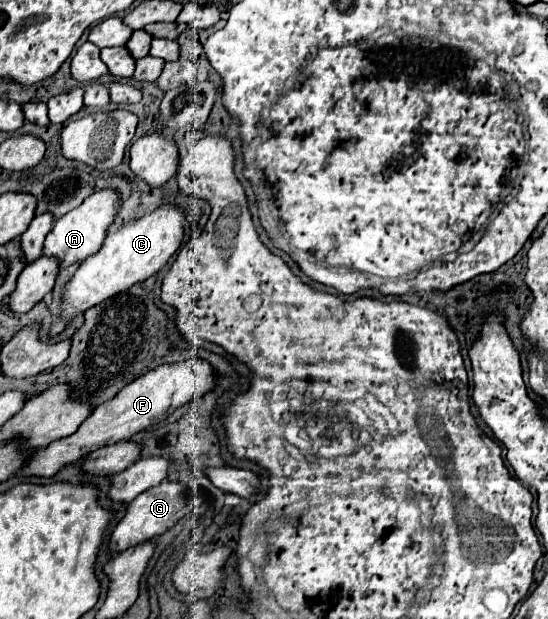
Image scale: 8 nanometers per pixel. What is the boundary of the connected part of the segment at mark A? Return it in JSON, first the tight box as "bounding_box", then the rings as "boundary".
{"bounding_box":[42,188,122,268],"boundary":[[[94,188],[90,196],[84,198],[84,202],[70,210],[66,216],[54,222],[54,228],[50,230],[42,254],[46,256],[56,256],[62,262],[62,268],[74,264],[76,260],[86,260],[88,256],[96,254],[106,238],[108,226],[114,222],[122,208],[122,198],[116,188]]]}

